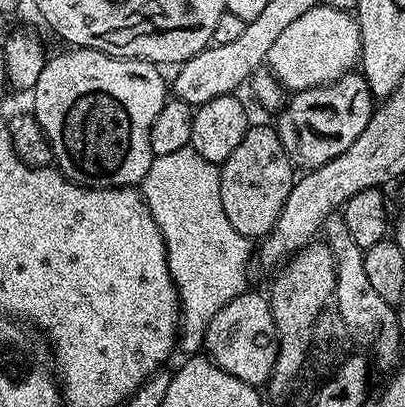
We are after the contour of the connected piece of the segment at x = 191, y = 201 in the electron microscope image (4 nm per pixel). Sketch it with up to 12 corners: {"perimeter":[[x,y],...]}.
{"perimeter":[[192,148],[140,183],[178,289],[180,349],[247,292],[251,242]]}

